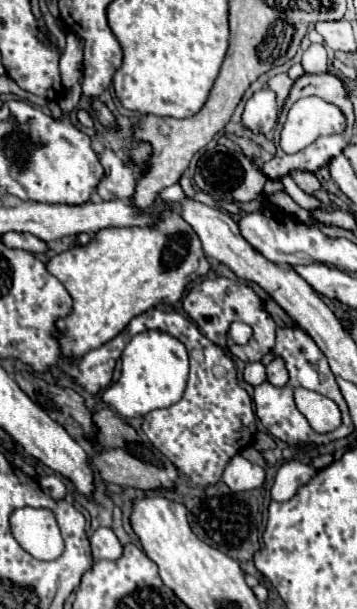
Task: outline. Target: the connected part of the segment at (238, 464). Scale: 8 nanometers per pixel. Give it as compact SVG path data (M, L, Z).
M235 455L223 473L223 483L235 493L259 489L263 481L265 481L265 469L255 463L249 463L241 455Z

